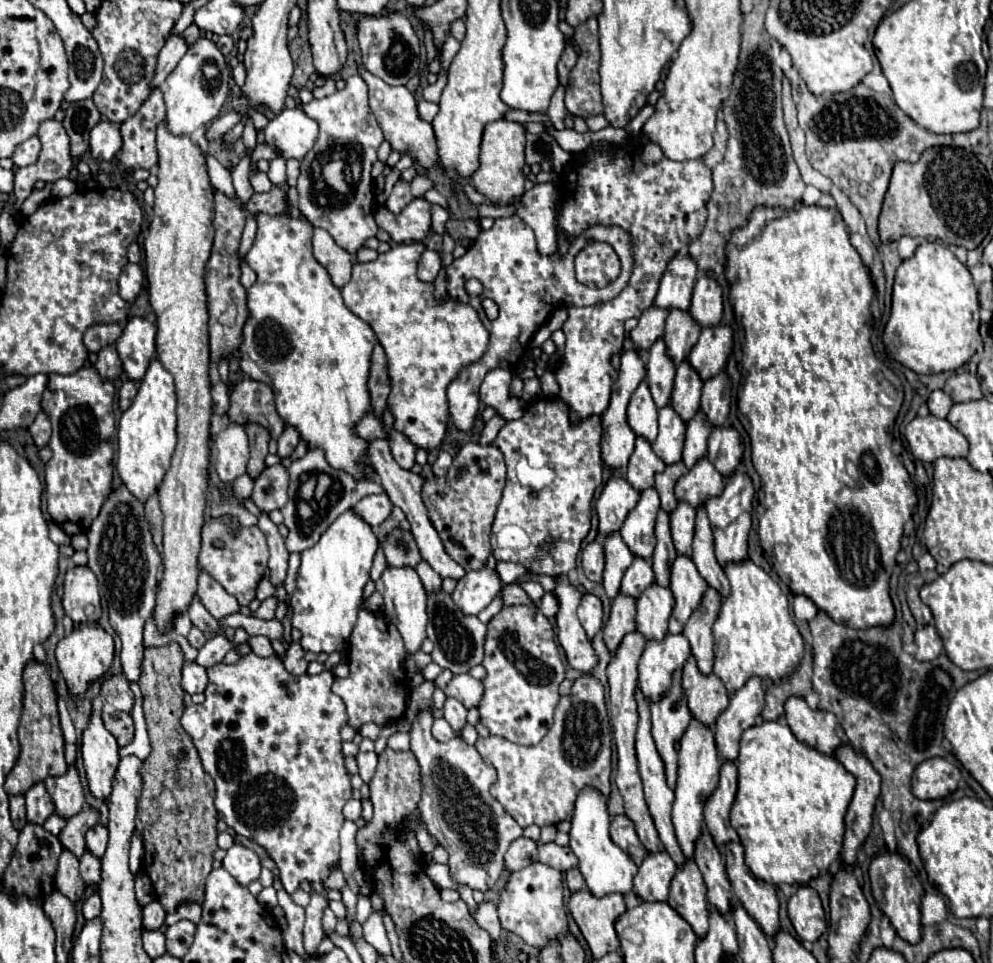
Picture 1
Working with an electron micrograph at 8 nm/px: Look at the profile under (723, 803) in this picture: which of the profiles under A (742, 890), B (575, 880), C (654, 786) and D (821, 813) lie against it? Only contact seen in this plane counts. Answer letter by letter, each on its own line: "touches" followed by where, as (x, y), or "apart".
A: touches (728, 841)
B: apart
C: apart
D: touches (733, 802)

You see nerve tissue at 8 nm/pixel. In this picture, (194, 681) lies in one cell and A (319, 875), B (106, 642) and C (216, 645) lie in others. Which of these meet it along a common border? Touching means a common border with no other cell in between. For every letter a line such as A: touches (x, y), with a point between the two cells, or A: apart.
A: touches (207, 679)
B: apart
C: touches (201, 665)

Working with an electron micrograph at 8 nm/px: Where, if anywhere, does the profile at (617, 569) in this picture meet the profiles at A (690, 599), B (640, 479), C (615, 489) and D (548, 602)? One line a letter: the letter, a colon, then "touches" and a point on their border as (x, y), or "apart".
A: apart
B: apart
C: touches (610, 533)
D: apart

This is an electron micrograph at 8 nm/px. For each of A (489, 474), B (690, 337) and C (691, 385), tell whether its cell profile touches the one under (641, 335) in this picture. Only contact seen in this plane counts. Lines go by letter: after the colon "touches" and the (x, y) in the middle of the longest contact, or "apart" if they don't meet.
A: apart
B: touches (665, 322)
C: apart

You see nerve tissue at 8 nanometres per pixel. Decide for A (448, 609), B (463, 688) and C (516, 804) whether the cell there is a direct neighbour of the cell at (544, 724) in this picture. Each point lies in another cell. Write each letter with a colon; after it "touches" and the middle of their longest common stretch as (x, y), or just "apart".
A: touches (484, 644)
B: touches (482, 695)
C: touches (539, 740)

